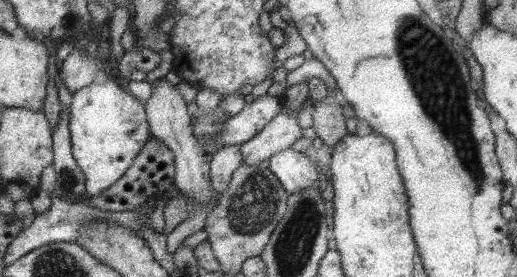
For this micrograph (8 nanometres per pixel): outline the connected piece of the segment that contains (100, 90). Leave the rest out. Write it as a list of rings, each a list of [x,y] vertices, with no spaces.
[[[114,80],[91,83],[88,87],[73,92],[69,129],[72,154],[85,174],[86,197],[89,198],[101,194],[117,183],[117,180],[121,179],[125,171],[131,167],[133,159],[139,155],[139,151],[147,143],[148,138],[152,137],[144,105],[141,105],[131,93],[123,91]]]

